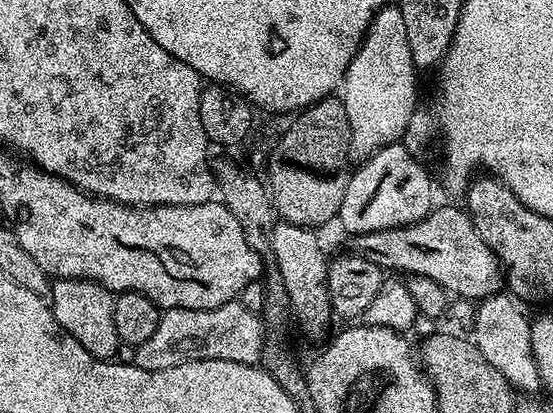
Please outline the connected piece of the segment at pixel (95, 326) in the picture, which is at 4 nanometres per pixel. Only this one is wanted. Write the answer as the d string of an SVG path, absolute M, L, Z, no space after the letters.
M57 279L51 287L51 306L55 321L91 353L96 359L112 360L121 346L121 338L115 333L115 295L102 283L90 279Z

